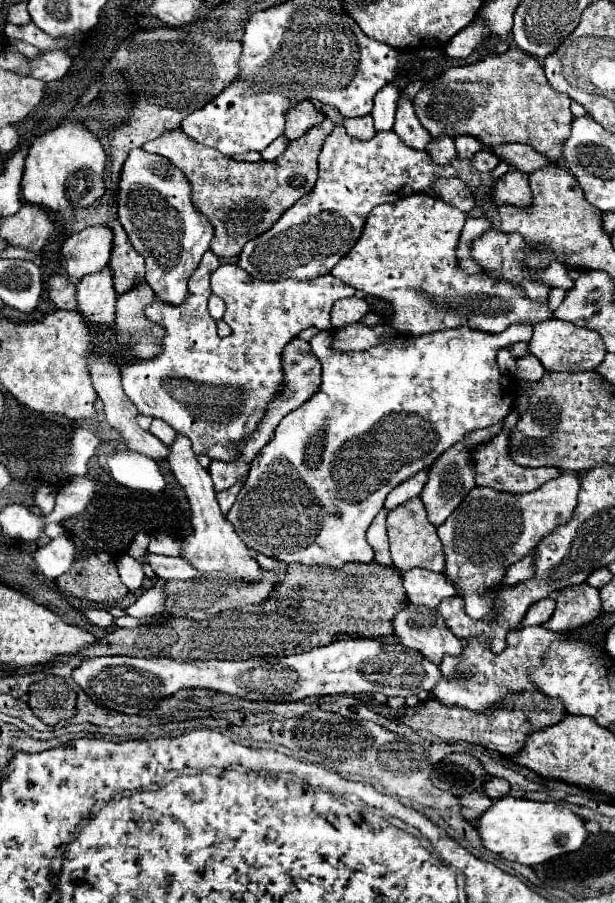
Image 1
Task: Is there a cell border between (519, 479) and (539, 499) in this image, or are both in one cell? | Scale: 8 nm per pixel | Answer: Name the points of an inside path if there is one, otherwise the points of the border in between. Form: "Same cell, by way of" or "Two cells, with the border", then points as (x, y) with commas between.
Two cells, with the border (476, 486), (493, 488), (508, 494), (527, 494), (538, 490), (544, 484), (550, 483), (550, 480), (558, 478), (561, 471)

